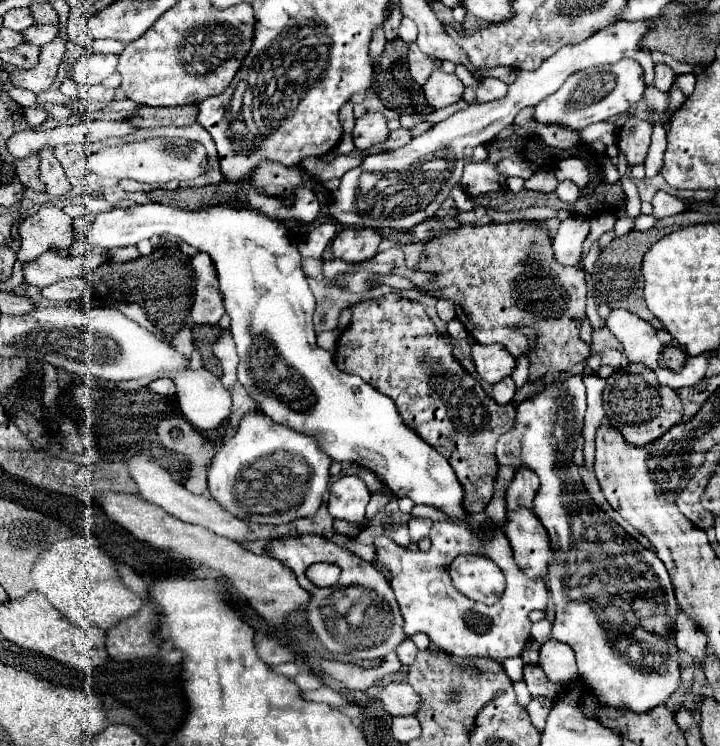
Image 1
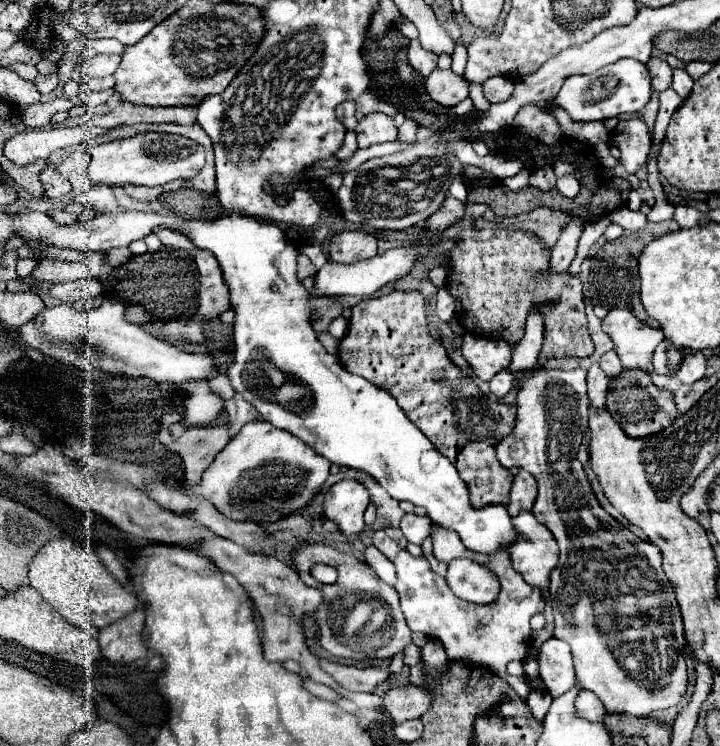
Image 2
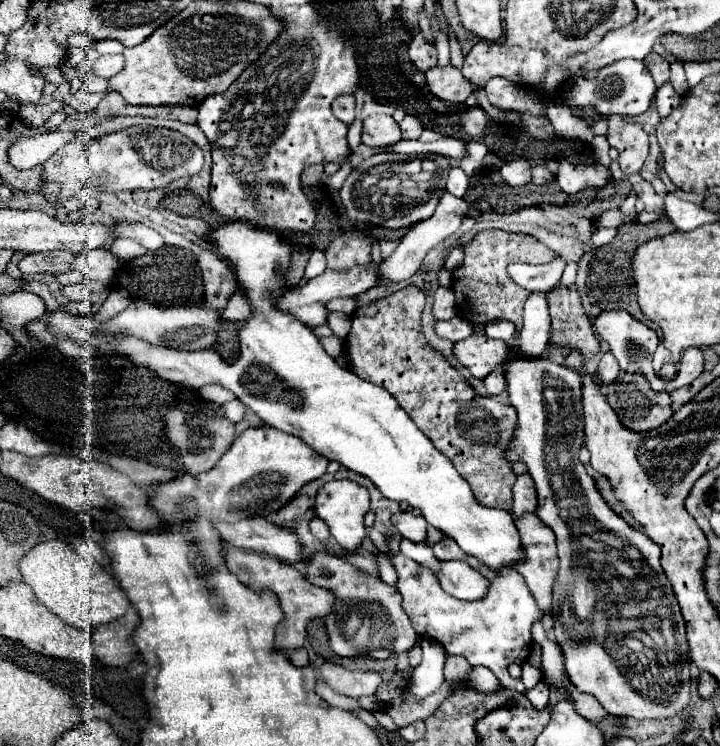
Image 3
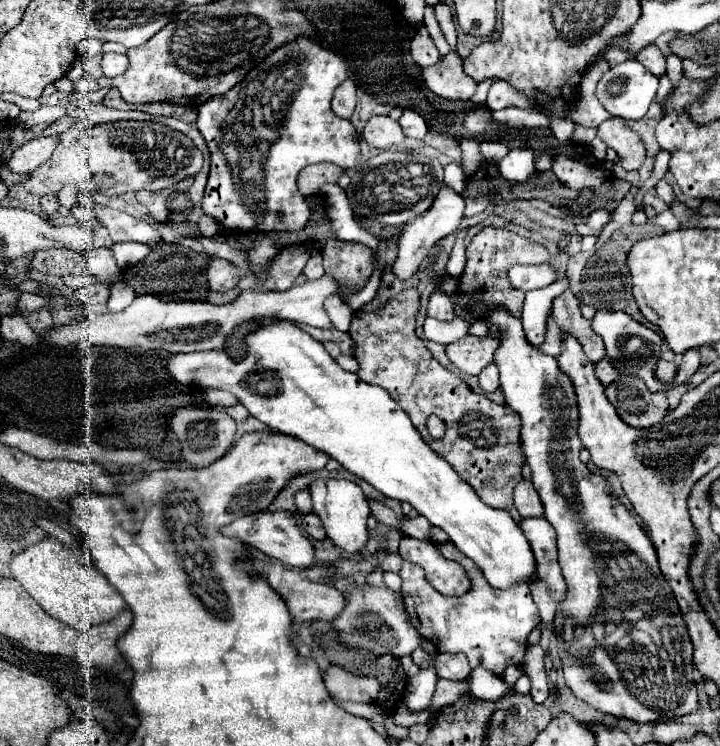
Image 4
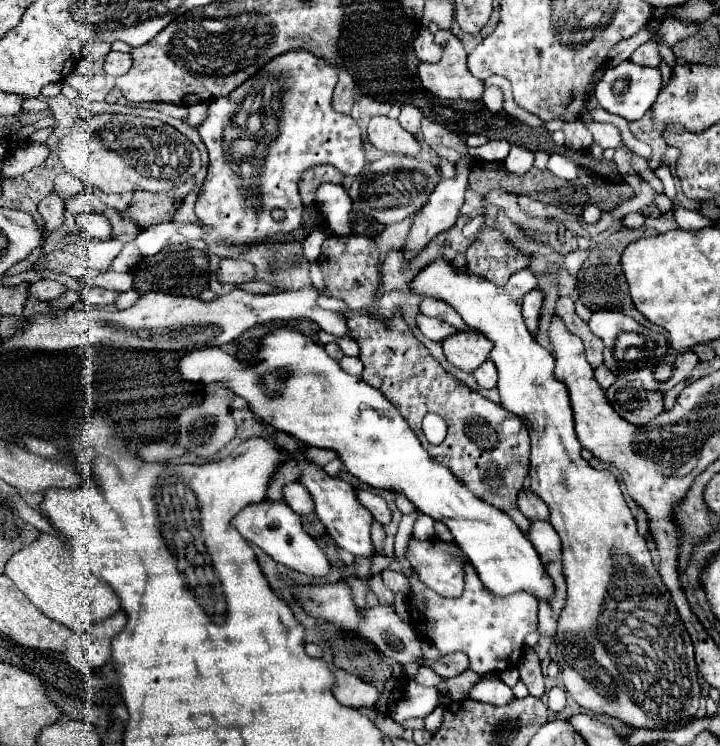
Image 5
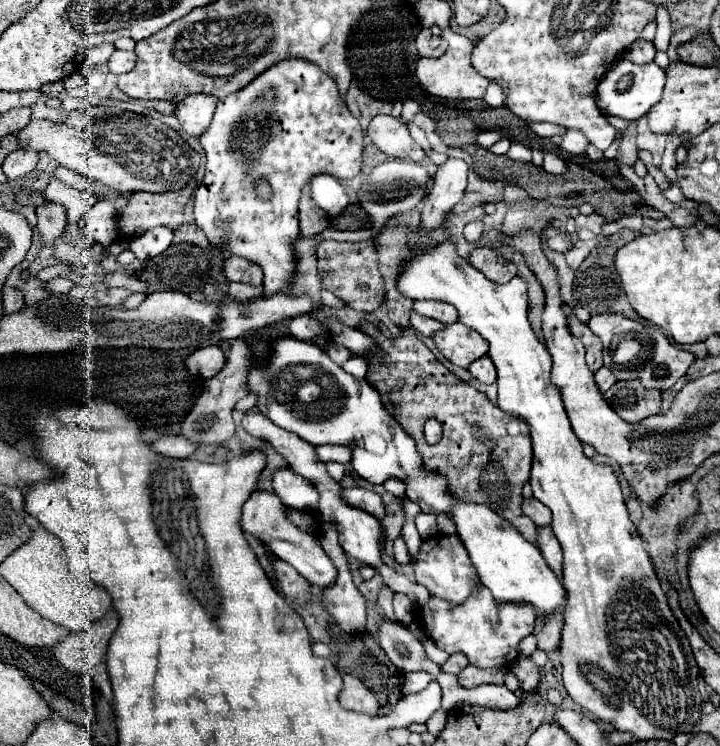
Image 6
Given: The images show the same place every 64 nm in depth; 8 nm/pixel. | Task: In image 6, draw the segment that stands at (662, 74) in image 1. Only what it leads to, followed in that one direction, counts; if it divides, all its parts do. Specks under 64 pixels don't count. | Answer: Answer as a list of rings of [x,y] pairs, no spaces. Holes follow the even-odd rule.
[[[638,40],[634,42],[626,54],[624,54],[630,62],[636,62],[636,64],[650,64],[654,62],[654,56],[656,56],[656,48],[654,48],[654,42],[646,42],[646,40]]]

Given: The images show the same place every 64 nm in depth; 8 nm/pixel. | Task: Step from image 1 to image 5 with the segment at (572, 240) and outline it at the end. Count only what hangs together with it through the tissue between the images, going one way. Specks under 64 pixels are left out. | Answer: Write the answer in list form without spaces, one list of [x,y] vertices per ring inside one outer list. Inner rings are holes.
[[[440,258],[414,278],[412,294],[440,296],[452,308],[456,308],[468,326],[476,328],[494,342],[490,358],[498,368],[498,392],[502,406],[520,416],[530,428],[532,490],[546,502],[550,510],[550,524],[562,540],[562,566],[568,584],[568,598],[558,618],[558,626],[566,628],[562,640],[572,640],[576,646],[580,644],[590,652],[590,656],[560,656],[558,664],[562,666],[566,690],[580,706],[596,714],[614,716],[634,728],[672,730],[688,724],[700,706],[700,686],[696,680],[692,640],[678,616],[666,584],[660,580],[646,540],[636,530],[634,514],[622,498],[616,478],[606,470],[594,470],[580,456],[580,442],[574,432],[574,414],[568,388],[554,376],[554,356],[536,344],[522,318],[522,298],[536,286],[538,276],[528,268],[514,272],[504,288],[496,288],[492,282],[470,276],[466,270],[456,270],[450,262]],[[602,616],[610,618],[604,620]],[[598,622],[608,624],[600,628]]]

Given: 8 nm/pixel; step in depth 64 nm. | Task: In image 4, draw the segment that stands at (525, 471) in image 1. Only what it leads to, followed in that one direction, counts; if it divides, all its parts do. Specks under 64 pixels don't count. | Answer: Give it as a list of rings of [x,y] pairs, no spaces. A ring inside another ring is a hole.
[[[522,480],[516,488],[514,488],[514,504],[520,512],[522,518],[530,518],[530,516],[542,516],[542,502],[532,486],[530,480]]]

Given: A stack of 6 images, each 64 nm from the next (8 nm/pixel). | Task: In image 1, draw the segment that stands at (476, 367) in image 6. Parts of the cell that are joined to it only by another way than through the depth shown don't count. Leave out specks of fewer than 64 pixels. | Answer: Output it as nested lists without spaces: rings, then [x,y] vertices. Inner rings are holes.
[[[508,378],[508,380],[502,380],[502,382],[494,384],[494,394],[492,394],[492,398],[494,398],[500,406],[504,406],[504,404],[510,404],[510,402],[512,402],[514,392],[516,392],[514,380]]]

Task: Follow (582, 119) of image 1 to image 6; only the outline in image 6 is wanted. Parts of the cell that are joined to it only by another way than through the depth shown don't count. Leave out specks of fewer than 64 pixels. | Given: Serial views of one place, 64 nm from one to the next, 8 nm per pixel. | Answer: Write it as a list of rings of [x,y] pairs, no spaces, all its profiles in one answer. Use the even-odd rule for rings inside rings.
[[[620,58],[608,72],[604,72],[598,90],[596,90],[596,104],[604,114],[610,116],[620,116],[626,120],[638,120],[644,116],[658,100],[664,90],[664,70],[658,68],[658,64],[632,64],[626,58]]]

